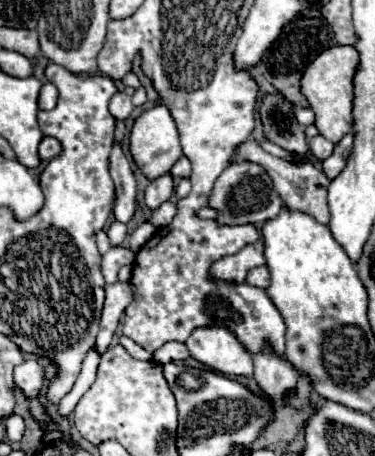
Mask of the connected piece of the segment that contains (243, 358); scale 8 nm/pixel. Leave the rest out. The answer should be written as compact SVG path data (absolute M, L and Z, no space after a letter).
M226 326L198 328L190 334L186 346L198 362L222 374L252 376L252 354L230 330L226 330Z

